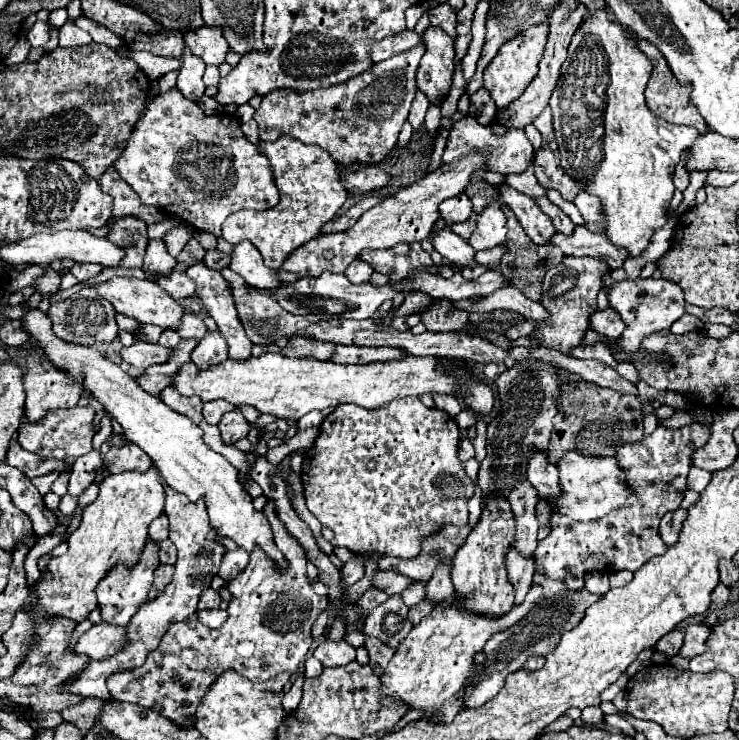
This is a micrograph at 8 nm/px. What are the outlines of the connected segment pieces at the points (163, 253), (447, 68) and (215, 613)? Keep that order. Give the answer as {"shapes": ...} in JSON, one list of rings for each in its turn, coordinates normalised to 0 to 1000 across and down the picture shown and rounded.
{"shapes":[[[[203,324],[192,365],[208,370],[208,376],[217,376],[217,373],[227,373],[235,359],[238,359],[238,351],[227,343],[225,330],[219,324]]],[[[582,35],[571,49],[576,73],[566,92],[566,119],[585,141],[598,141],[612,116],[614,100],[614,54],[598,41]]],[[[273,824],[273,827],[268,827],[268,835],[273,843],[279,843],[284,849],[298,849],[306,841],[309,827],[306,824]]]]}

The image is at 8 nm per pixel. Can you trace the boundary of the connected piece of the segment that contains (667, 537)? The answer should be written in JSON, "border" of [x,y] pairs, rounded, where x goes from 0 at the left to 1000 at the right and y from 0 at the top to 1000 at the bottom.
{"border":[[[917,686],[917,689],[912,689],[912,692],[901,693],[901,697],[896,700],[892,719],[903,738],[908,738],[917,731],[919,719],[928,699],[930,691],[924,686]]]}

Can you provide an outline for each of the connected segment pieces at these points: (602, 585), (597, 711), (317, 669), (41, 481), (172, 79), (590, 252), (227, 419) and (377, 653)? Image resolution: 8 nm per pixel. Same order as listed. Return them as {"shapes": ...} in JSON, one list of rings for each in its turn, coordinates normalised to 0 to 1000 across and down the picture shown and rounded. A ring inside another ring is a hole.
{"shapes":[[[[796,773],[790,784],[793,784],[793,795],[804,797],[804,803],[820,803],[825,797],[823,778],[817,773]]],[[[797,954],[788,959],[786,972],[796,978],[806,978],[815,974],[817,965],[812,955]]],[[[417,886],[411,900],[414,900],[414,903],[411,903],[411,914],[414,914],[414,916],[428,916],[428,914],[433,914],[436,905],[438,905],[436,897],[433,897],[425,886]]],[[[65,641],[65,643],[51,643],[51,646],[43,646],[46,657],[51,659],[51,665],[60,670],[68,665],[68,657],[73,654],[73,649],[78,646],[78,641]]],[[[237,95],[219,103],[218,107],[215,107],[217,119],[214,127],[221,127],[234,120],[238,115],[241,100],[242,95]]],[[[779,305],[777,316],[766,322],[763,316],[752,316],[747,322],[750,332],[758,332],[758,338],[766,346],[801,346],[817,351],[828,365],[839,362],[844,351],[853,346],[850,338],[842,332],[831,332],[820,316],[804,316],[790,305]]],[[[319,551],[309,559],[300,562],[300,568],[295,570],[295,578],[298,578],[298,589],[300,589],[300,597],[303,600],[319,600],[322,595],[333,592],[336,584],[338,584],[338,573],[333,570],[333,565],[327,562],[327,557]]],[[[495,862],[495,878],[501,884],[501,900],[506,905],[506,911],[520,911],[533,878],[528,878],[522,870],[512,868],[509,862]]]]}

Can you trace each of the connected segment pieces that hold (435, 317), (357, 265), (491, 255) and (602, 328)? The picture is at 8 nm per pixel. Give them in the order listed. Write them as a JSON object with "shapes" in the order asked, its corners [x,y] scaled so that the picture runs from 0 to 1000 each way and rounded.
{"shapes":[[[[598,405],[571,422],[571,438],[582,449],[620,449],[633,438],[633,424],[609,416],[606,405]]],[[[479,351],[465,370],[468,370],[468,376],[474,376],[474,381],[490,384],[490,381],[498,381],[498,378],[501,378],[501,370],[503,370],[503,368],[506,368],[506,365],[503,365],[495,354]]],[[[674,332],[674,338],[663,338],[663,341],[644,341],[644,354],[655,357],[660,362],[674,362],[682,341],[685,341],[682,332]]],[[[820,416],[820,419],[815,419],[815,422],[804,422],[804,424],[798,427],[798,438],[801,438],[801,443],[804,443],[809,451],[820,454],[823,459],[836,459],[839,451],[842,451],[842,446],[844,446],[842,432],[839,432],[836,424],[831,424],[831,419],[825,419],[825,416]]]]}

